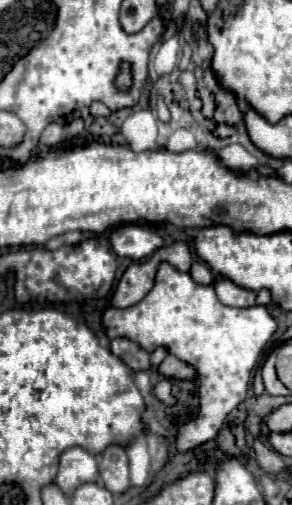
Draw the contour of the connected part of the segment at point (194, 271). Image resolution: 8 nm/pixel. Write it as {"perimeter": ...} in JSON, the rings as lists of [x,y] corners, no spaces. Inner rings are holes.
{"perimeter":[[[194,261],[194,263],[192,263],[190,275],[192,275],[192,279],[194,279],[196,283],[200,283],[200,285],[210,285],[210,283],[212,283],[212,271],[210,271],[208,265],[202,263],[202,261]]]}

